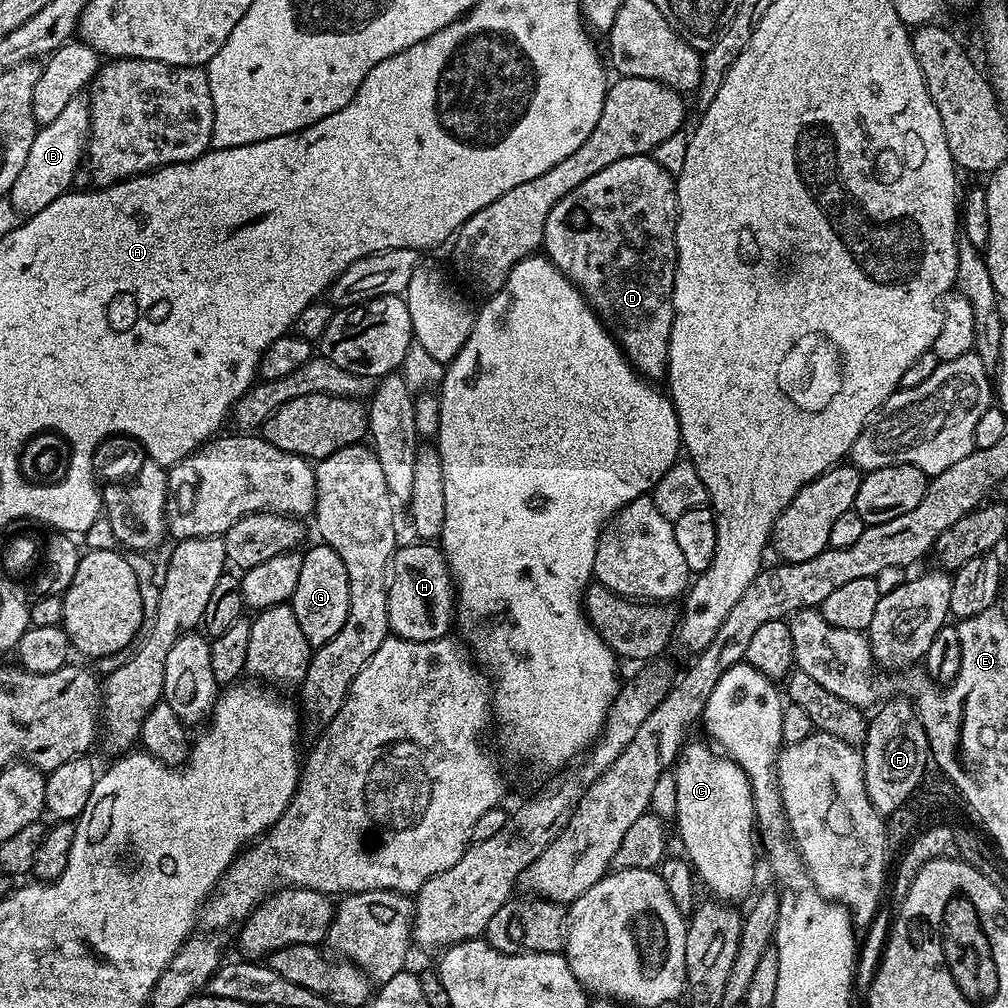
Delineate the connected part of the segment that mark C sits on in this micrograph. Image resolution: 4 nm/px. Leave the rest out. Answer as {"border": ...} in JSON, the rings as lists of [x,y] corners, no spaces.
{"border":[[[702,741],[685,743],[674,765],[676,777],[676,815],[674,825],[680,831],[683,855],[696,873],[699,883],[709,888],[711,895],[720,902],[736,902],[752,888],[756,880],[756,854],[758,844],[754,839],[757,831],[752,786],[748,776],[732,759],[711,752]]]}

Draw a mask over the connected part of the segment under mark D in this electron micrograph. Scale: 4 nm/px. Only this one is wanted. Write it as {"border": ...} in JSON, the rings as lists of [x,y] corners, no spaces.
{"border":[[[651,155],[619,159],[618,162],[606,166],[606,170],[598,170],[598,174],[594,174],[594,178],[586,178],[586,182],[582,182],[582,186],[574,186],[574,190],[570,190],[570,194],[566,194],[566,198],[559,200],[554,206],[554,210],[550,210],[550,218],[546,218],[542,248],[552,264],[558,266],[560,273],[583,292],[597,316],[604,321],[605,328],[615,336],[617,344],[628,357],[632,367],[649,381],[663,381],[668,363],[668,343],[672,329],[672,291],[676,273],[676,181],[673,175],[658,166]]]}

